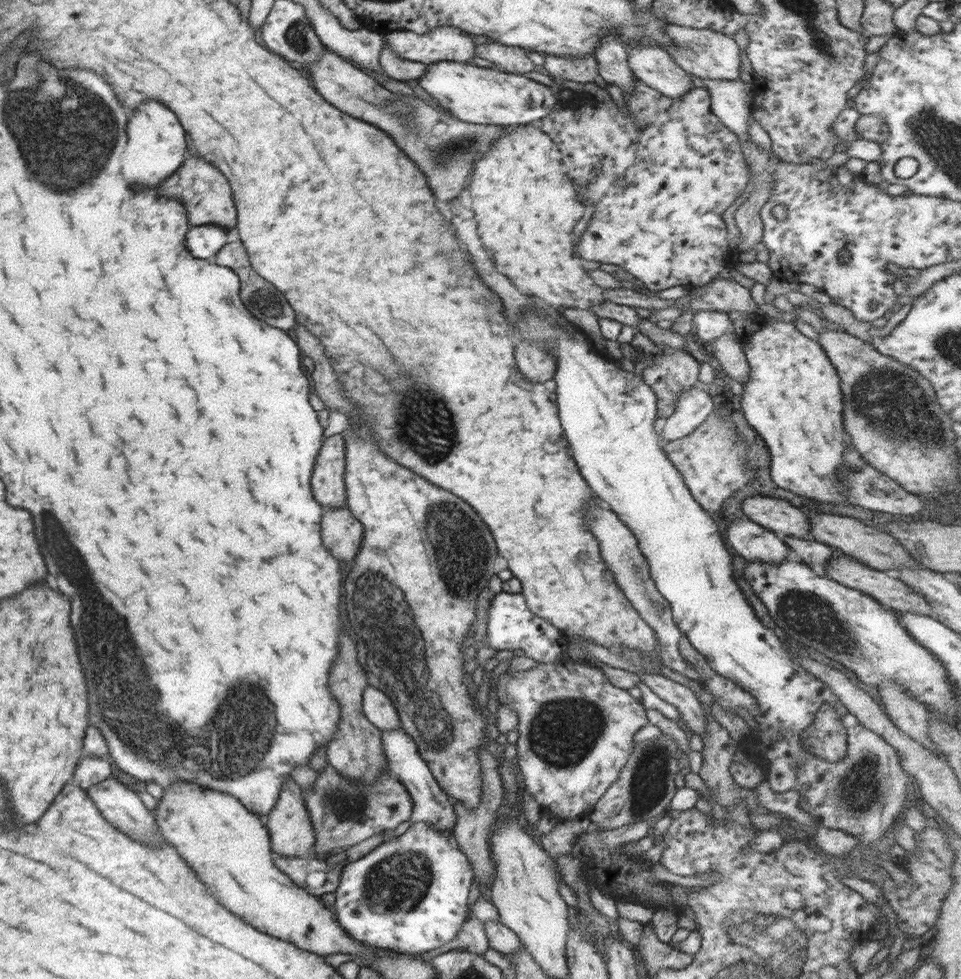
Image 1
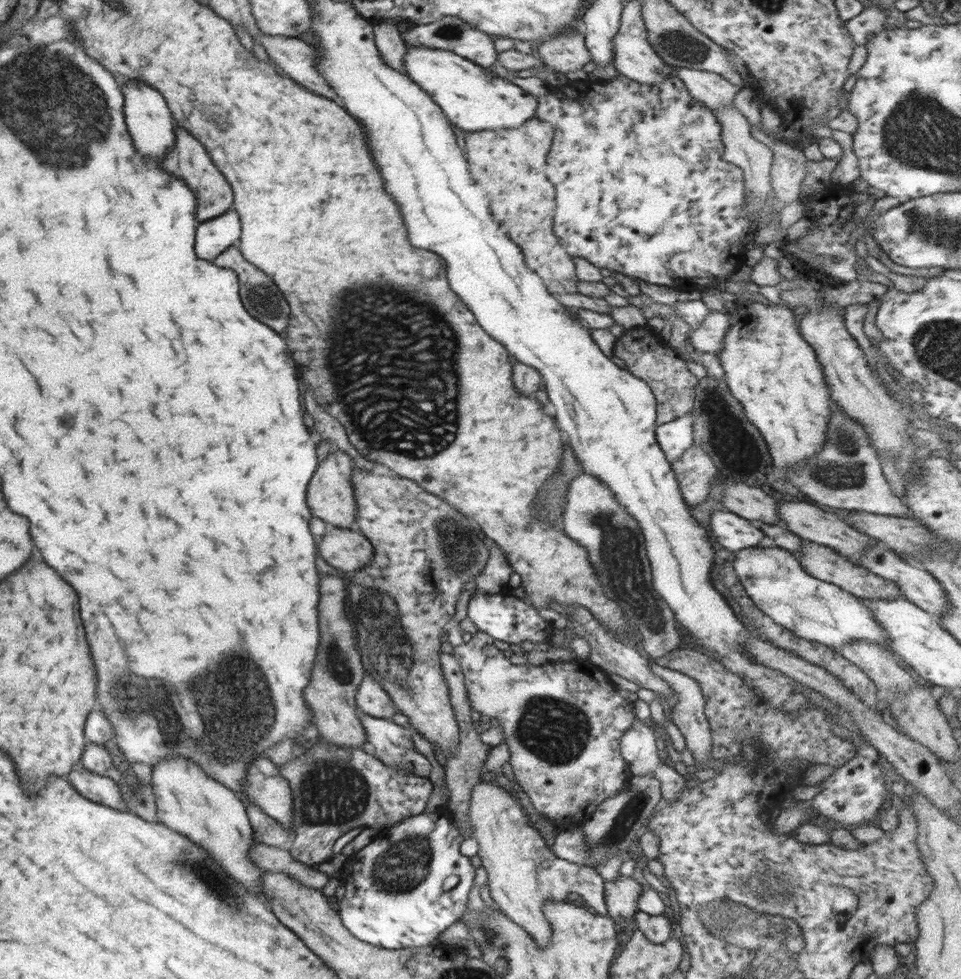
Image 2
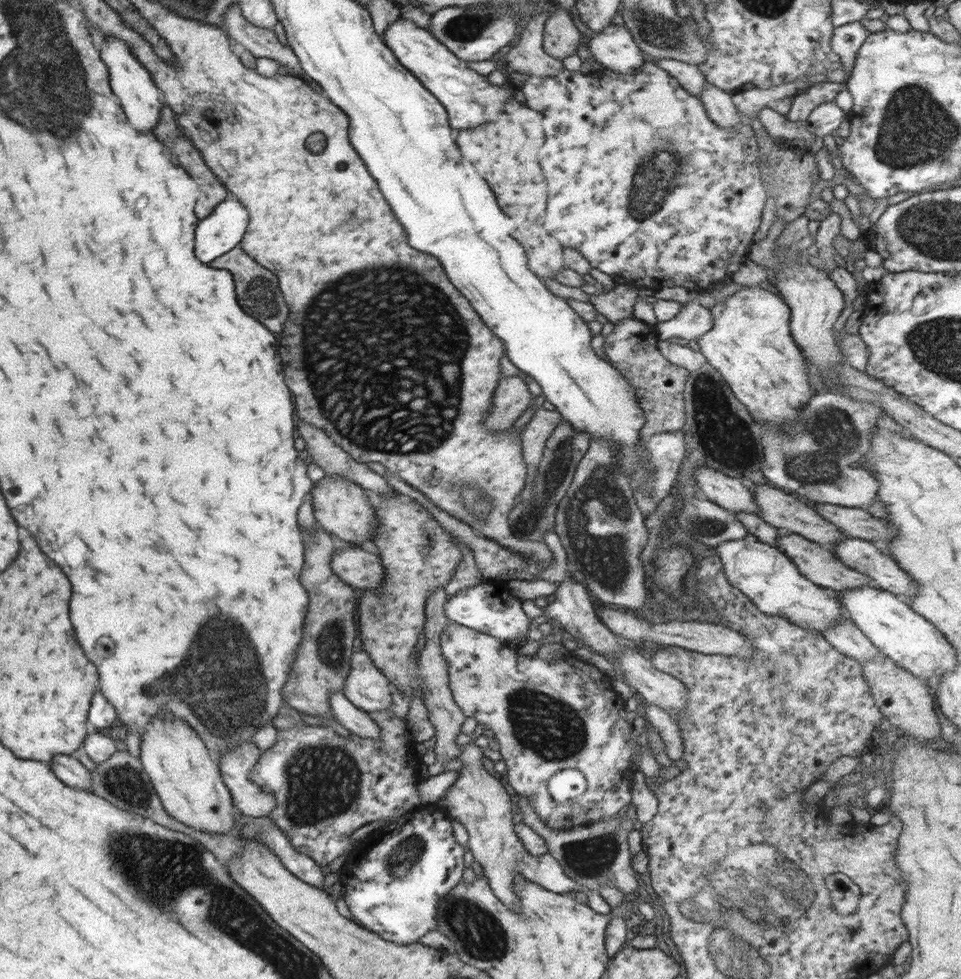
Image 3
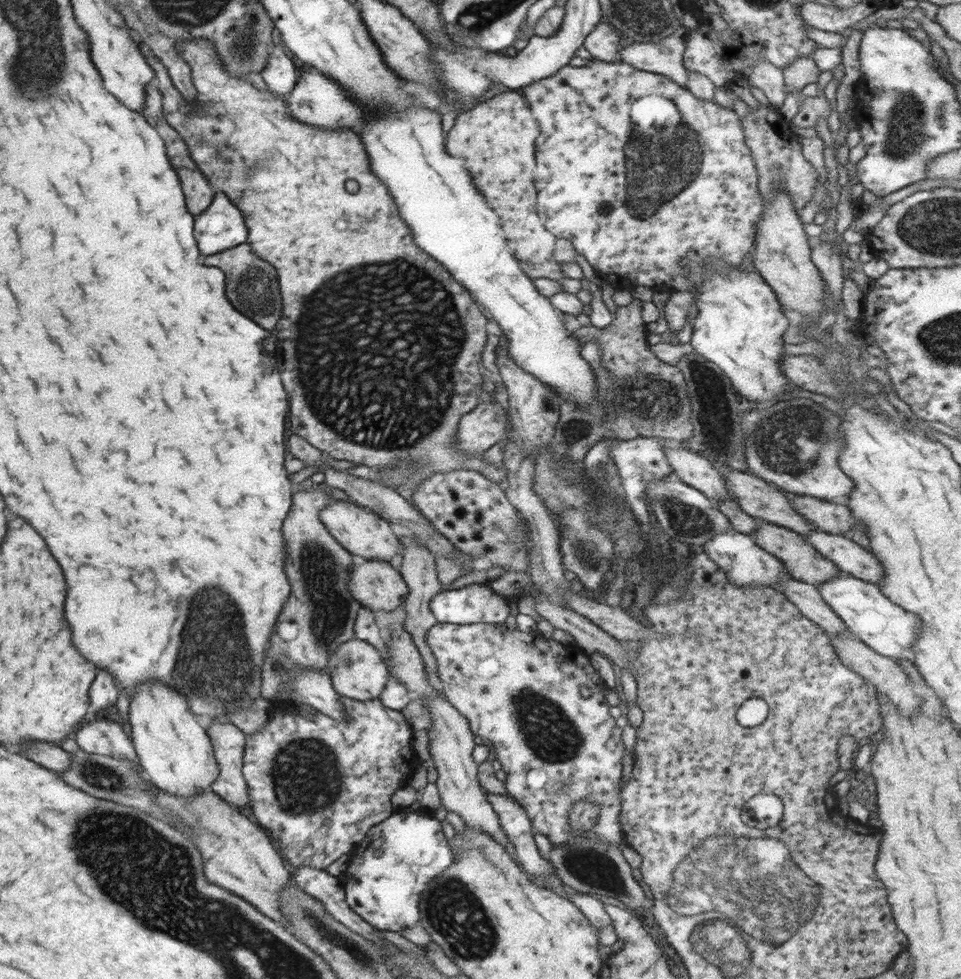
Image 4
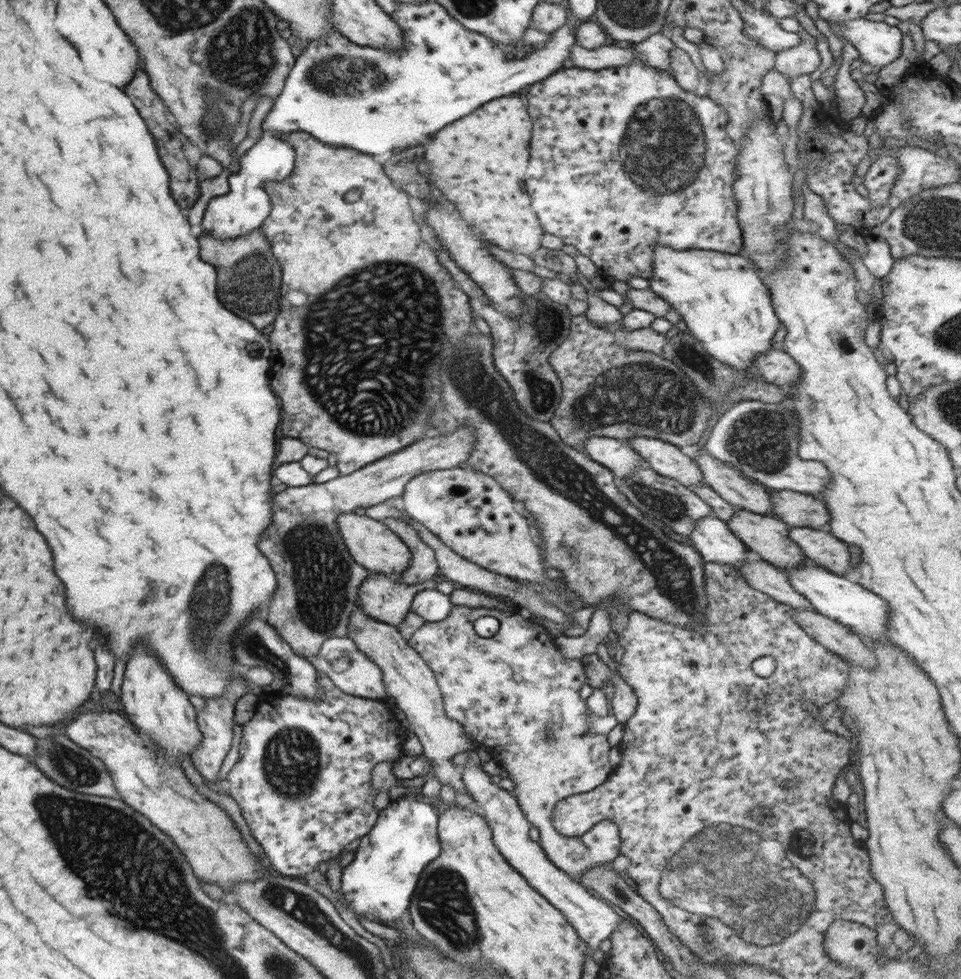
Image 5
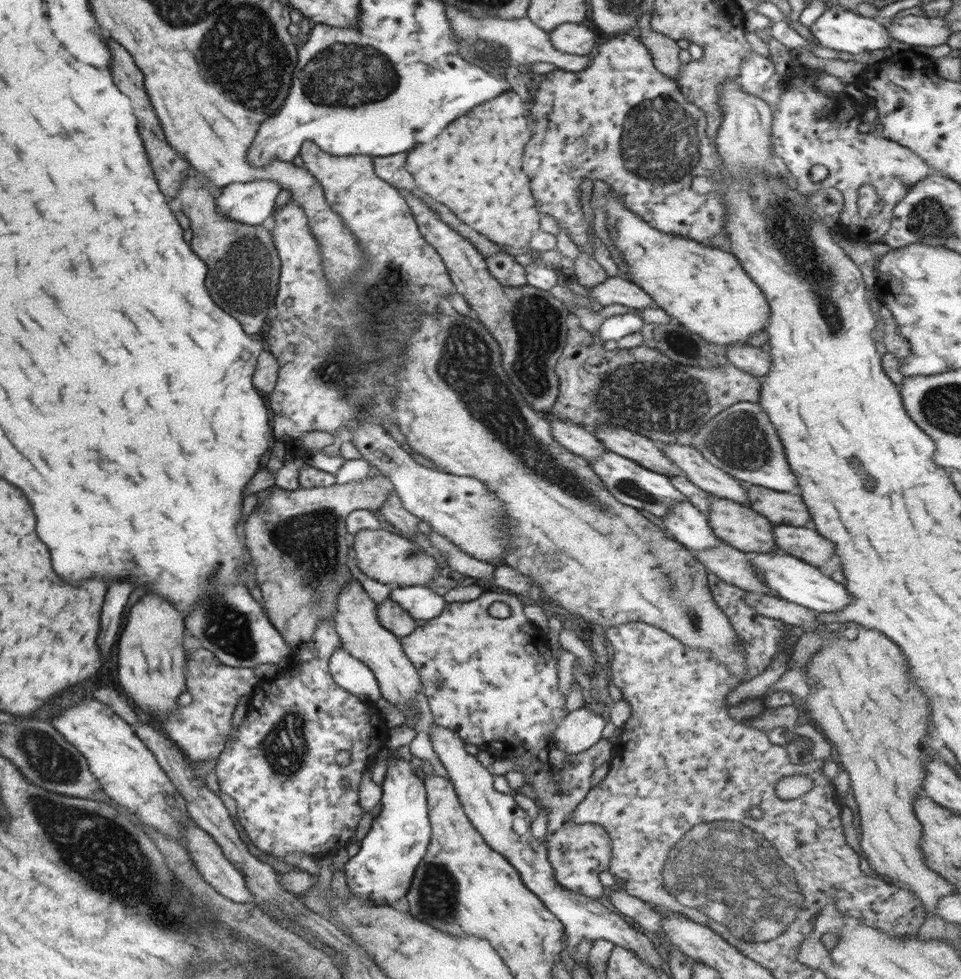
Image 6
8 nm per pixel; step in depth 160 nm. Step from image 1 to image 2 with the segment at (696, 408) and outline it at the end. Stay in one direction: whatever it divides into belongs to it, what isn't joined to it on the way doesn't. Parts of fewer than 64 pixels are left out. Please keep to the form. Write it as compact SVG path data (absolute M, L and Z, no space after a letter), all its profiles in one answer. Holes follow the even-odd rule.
M691 412L676 420L657 426L655 435L668 462L676 462L694 444Z

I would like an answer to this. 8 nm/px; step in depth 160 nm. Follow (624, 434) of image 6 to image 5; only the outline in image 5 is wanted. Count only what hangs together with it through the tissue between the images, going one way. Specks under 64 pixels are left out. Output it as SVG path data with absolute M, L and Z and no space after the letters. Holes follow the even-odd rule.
M634 437L628 443L658 474L673 478L686 487L707 485L698 465L683 454L680 447L648 437Z

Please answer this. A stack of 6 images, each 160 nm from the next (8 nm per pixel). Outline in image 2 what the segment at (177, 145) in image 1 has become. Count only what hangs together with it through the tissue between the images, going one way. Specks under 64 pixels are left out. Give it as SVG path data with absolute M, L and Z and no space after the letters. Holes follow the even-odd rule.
M122 82L124 92L124 116L127 130L137 151L147 159L154 159L158 164L165 154L173 147L176 140L174 135L174 120L170 114L164 98L154 88L142 84L142 82Z

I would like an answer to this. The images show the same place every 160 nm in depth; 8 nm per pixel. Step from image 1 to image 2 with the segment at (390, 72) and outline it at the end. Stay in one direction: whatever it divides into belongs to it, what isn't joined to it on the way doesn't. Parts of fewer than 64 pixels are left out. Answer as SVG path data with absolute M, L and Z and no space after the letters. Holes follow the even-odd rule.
M388 19L378 20L373 23L373 33L375 34L375 45L386 64L398 72L406 73L403 56L407 47L402 33L397 29L397 24Z

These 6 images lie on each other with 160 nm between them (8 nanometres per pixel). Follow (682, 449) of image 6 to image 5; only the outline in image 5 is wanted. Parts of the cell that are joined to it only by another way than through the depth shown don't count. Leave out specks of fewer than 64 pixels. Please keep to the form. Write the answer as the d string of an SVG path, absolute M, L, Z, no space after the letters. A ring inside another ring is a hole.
M703 448L693 458L705 484L736 508L774 516L765 486L744 477L737 469L724 465Z

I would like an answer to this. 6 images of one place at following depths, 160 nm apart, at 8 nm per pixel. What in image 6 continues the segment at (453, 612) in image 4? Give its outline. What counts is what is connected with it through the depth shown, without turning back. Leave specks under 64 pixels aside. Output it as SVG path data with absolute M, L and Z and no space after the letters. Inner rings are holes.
M429 586L392 587L389 598L397 602L414 620L430 620L442 614L447 602Z

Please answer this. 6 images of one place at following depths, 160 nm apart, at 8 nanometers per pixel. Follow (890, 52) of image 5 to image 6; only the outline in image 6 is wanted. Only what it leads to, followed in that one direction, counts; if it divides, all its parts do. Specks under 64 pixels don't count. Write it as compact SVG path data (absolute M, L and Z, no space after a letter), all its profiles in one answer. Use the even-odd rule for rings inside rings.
M840 7L826 9L825 12L812 23L809 27L811 33L819 40L821 46L831 48L850 54L868 52L874 57L882 52L883 48L888 47L891 41L888 31L883 25L883 21L875 21L872 17L859 15L856 11L844 10Z

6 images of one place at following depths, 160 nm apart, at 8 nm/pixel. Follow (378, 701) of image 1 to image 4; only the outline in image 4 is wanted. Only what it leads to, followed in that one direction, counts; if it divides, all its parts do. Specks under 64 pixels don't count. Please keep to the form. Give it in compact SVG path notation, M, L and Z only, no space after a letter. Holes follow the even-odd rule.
M357 638L347 640L336 648L329 656L327 666L334 690L339 695L361 701L378 699L390 675L379 650L365 640Z

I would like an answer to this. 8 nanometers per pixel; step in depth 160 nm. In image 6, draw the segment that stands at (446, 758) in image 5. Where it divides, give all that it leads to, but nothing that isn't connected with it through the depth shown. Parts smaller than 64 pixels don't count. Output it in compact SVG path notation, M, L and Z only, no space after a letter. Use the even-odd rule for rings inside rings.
M358 581L350 582L340 589L335 606L336 616L331 623L340 637L341 646L374 673L381 696L400 707L409 718L408 726L413 728L420 714L416 705L416 692L423 690L424 685L420 681L417 668L406 656L401 639L380 624L375 613L374 600L364 591Z

